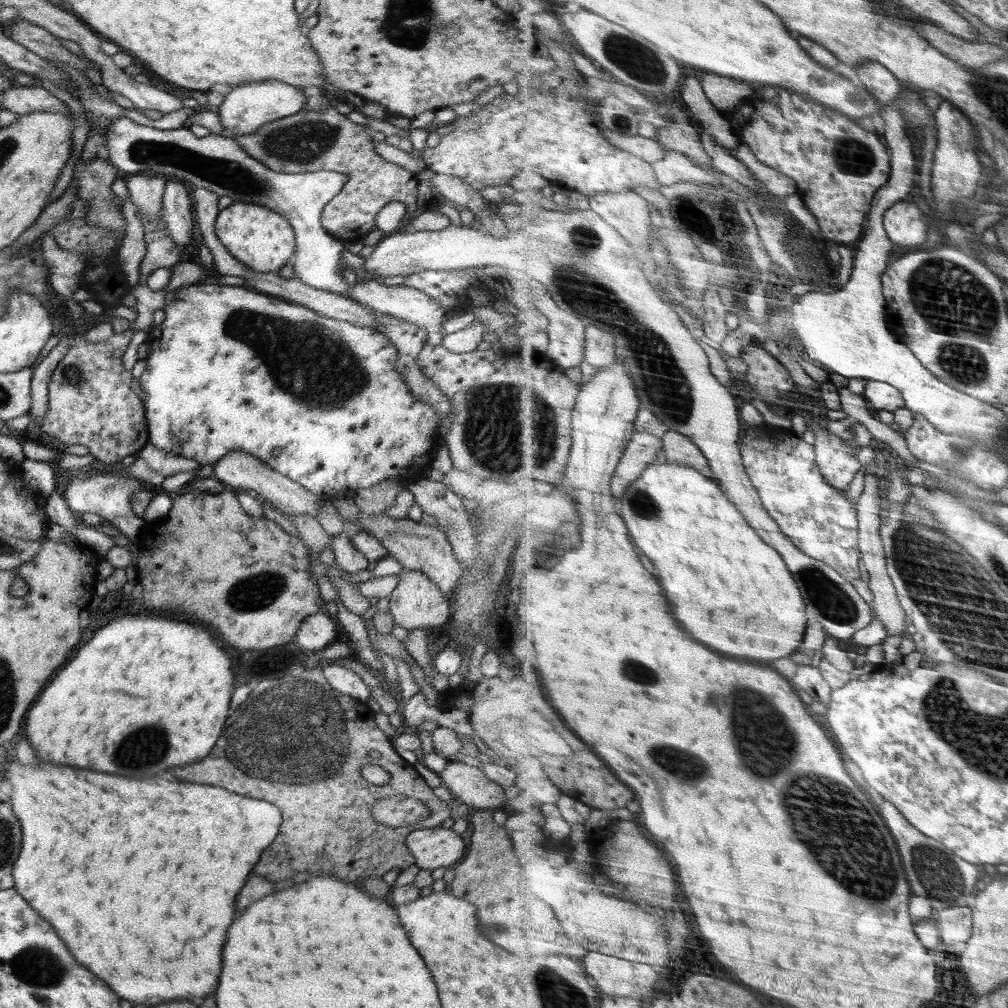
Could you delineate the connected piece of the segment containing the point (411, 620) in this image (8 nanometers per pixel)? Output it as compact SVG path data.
M403 569L399 572L399 583L390 593L390 613L393 616L394 624L402 629L410 630L415 628L432 628L440 626L448 620L450 616L451 602L446 598L439 586L432 582L427 574L423 572Z

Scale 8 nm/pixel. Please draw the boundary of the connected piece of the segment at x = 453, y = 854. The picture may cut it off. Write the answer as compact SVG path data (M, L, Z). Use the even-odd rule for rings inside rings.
M443 826L414 830L405 838L405 843L414 855L415 865L431 872L441 867L456 866L466 852L461 835Z

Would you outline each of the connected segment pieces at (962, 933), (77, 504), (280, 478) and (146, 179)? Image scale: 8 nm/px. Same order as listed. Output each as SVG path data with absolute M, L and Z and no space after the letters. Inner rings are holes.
M954 906L942 912L942 922L935 921L936 926L942 932L942 938L946 944L956 944L956 942L968 942L974 934L975 924L974 908L970 906Z
M127 473L94 475L88 479L77 476L67 484L63 497L66 499L69 509L74 513L99 514L104 518L105 523L120 530L122 535L127 535L130 540L137 541L144 520L132 511L130 496L140 490L152 491L145 482L129 476Z
M230 450L220 461L213 466L213 477L224 484L236 486L236 488L255 490L266 501L274 504L277 511L286 516L306 515L317 518L321 512L321 498L306 490L301 484L290 480L283 474L264 465L258 458L252 457L242 450Z
M133 174L126 181L130 200L136 205L138 216L159 225L166 180L153 175Z

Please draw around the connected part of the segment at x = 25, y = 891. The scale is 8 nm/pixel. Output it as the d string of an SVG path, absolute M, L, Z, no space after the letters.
M14 756L3 761L3 776L6 777L14 792L12 792L12 810L22 826L22 852L14 864L13 886L16 892L42 916L46 918L58 936L64 940L72 956L102 978L120 998L136 1002L136 1004L168 1004L170 998L174 1000L194 1000L206 998L218 986L218 976L222 968L222 946L226 940L226 932L234 920L234 902L244 886L246 878L250 876L252 868L256 866L260 854L270 846L276 838L278 828L282 824L280 810L268 802L246 797L242 794L230 792L225 788L204 786L204 784L188 784L188 782L168 782L158 776L148 780L134 780L122 778L114 774L96 774L90 770L76 770L70 766L54 766L54 764L36 764L24 766Z

